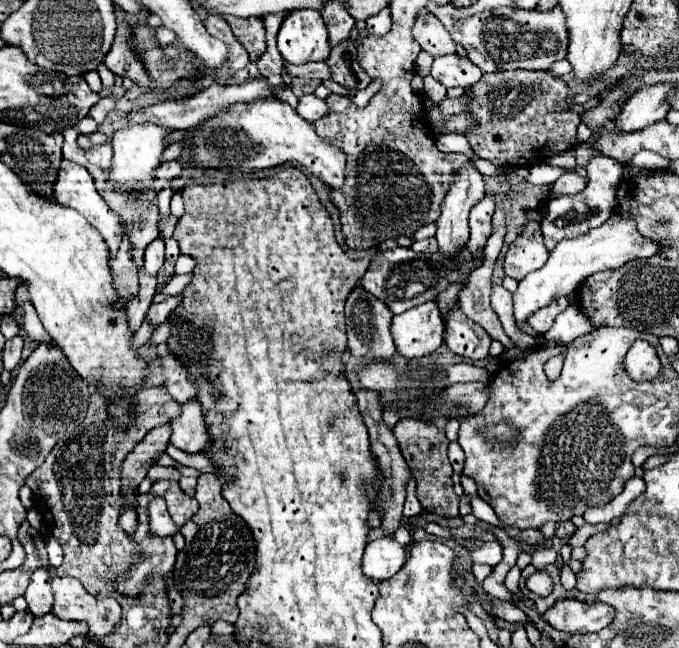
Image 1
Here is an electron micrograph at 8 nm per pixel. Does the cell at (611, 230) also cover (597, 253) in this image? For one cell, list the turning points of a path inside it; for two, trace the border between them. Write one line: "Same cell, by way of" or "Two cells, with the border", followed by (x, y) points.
Same cell, by way of (608, 242)

